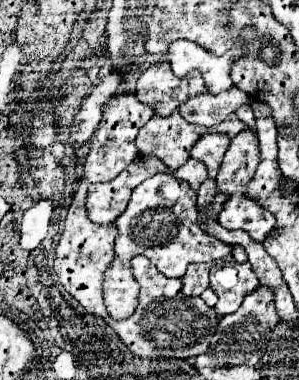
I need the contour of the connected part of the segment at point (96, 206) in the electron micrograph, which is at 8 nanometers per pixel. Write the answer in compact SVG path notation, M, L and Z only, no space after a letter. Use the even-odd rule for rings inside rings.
M136 156L134 162L130 162L130 166L126 166L114 180L110 182L104 182L104 184L92 184L90 190L88 190L88 218L96 224L108 224L108 222L114 222L126 208L128 200L130 200L130 194L132 190L144 182L146 178L158 174L158 172L170 172L168 166L164 166L162 160L158 160L156 156Z

